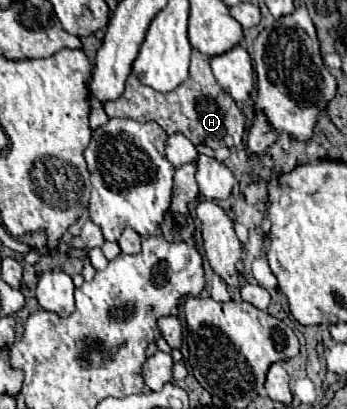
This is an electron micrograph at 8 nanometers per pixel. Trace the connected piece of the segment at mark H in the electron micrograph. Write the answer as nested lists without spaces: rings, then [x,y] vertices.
[[[192,49],[190,77],[170,93],[158,93],[142,85],[134,75],[128,77],[124,93],[116,101],[106,101],[104,111],[108,117],[124,117],[132,121],[156,121],[168,135],[182,133],[194,145],[206,145],[212,149],[236,147],[242,143],[246,117],[240,105],[218,85],[210,69],[210,57]]]

